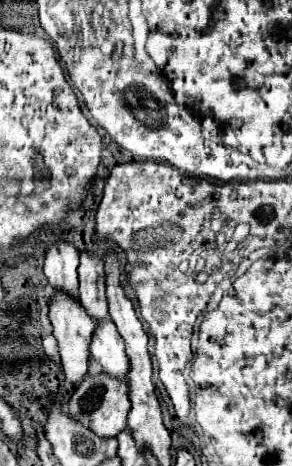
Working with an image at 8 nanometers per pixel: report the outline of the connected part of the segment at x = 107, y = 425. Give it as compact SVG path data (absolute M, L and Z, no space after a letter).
M104 373L86 377L76 391L72 393L68 401L68 413L74 419L80 419L86 427L92 427L96 435L100 437L116 437L124 427L126 427L126 415L130 411L130 401L128 401L128 387Z

